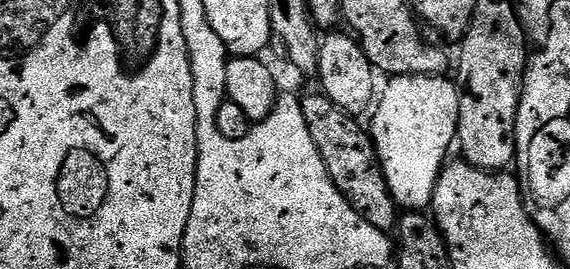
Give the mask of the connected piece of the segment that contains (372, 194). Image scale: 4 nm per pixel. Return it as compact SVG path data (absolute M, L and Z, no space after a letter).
M321 92L303 96L302 114L305 116L313 144L317 146L326 170L341 194L371 226L385 233L392 233L398 227L399 208L387 188L379 157L370 135L356 125L354 117L343 112Z

